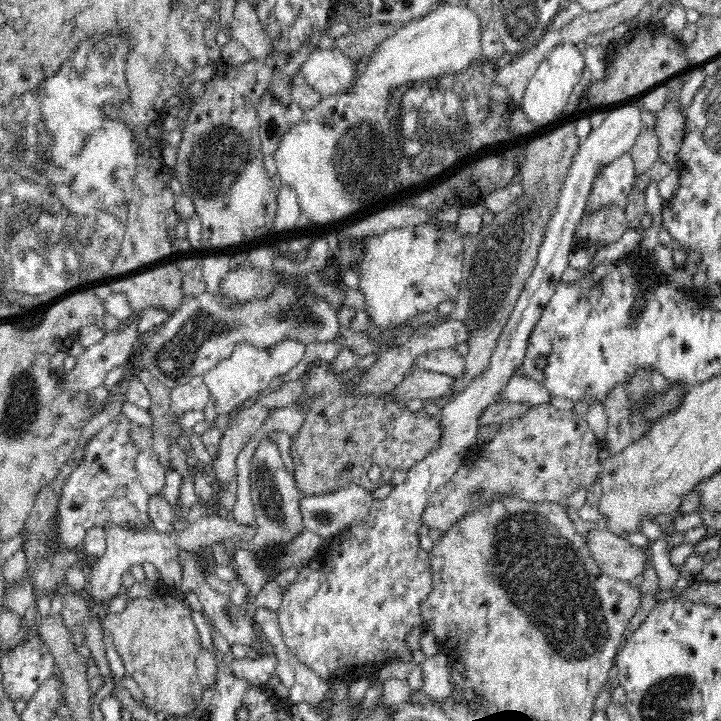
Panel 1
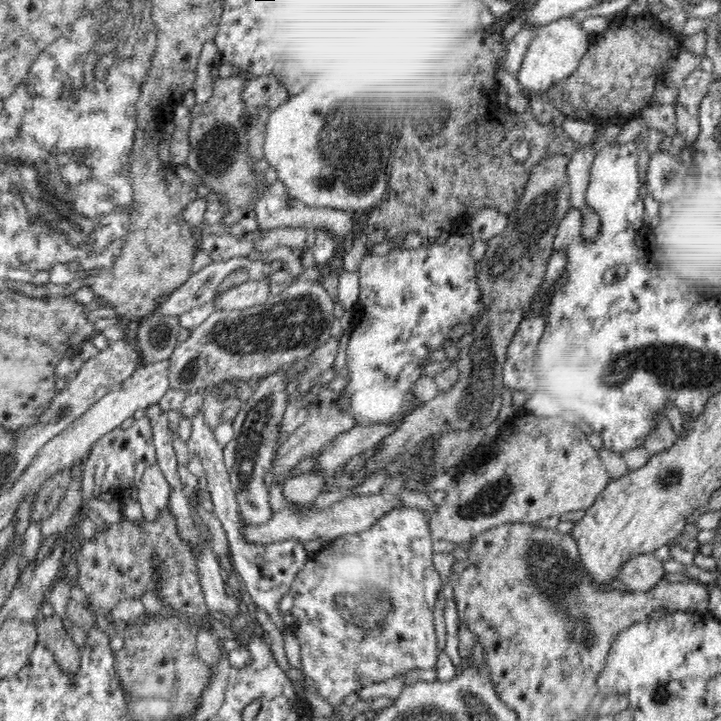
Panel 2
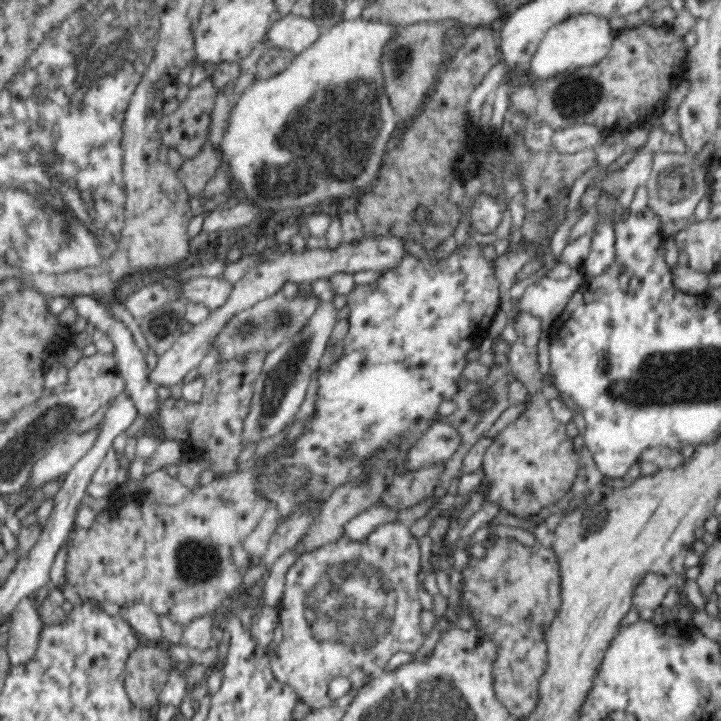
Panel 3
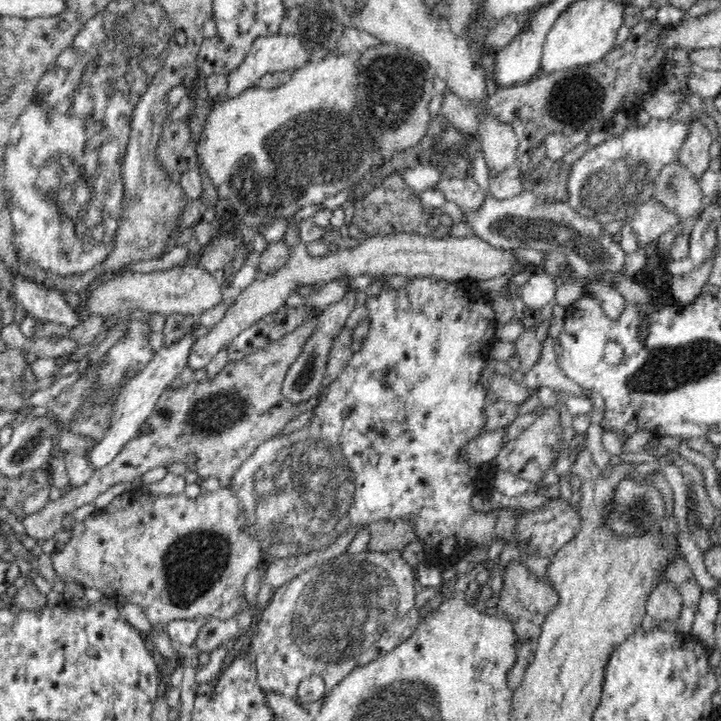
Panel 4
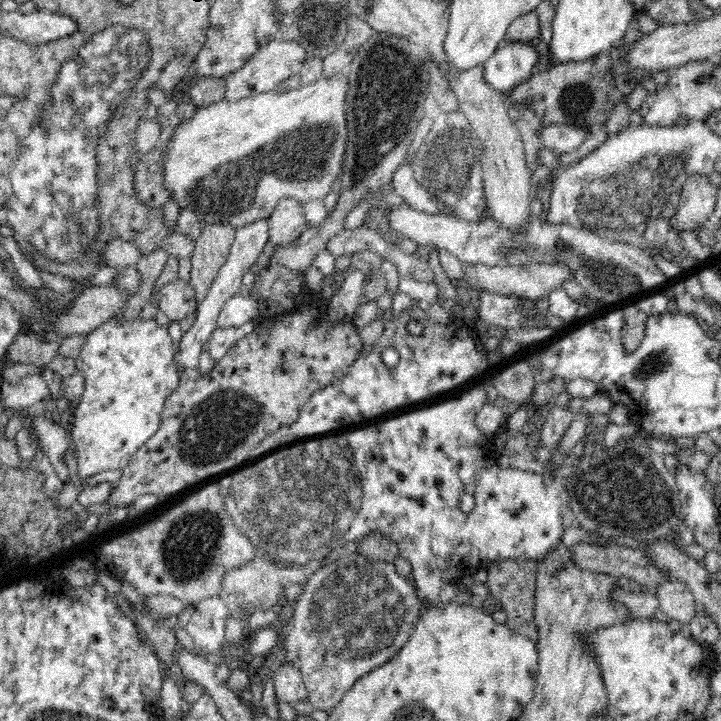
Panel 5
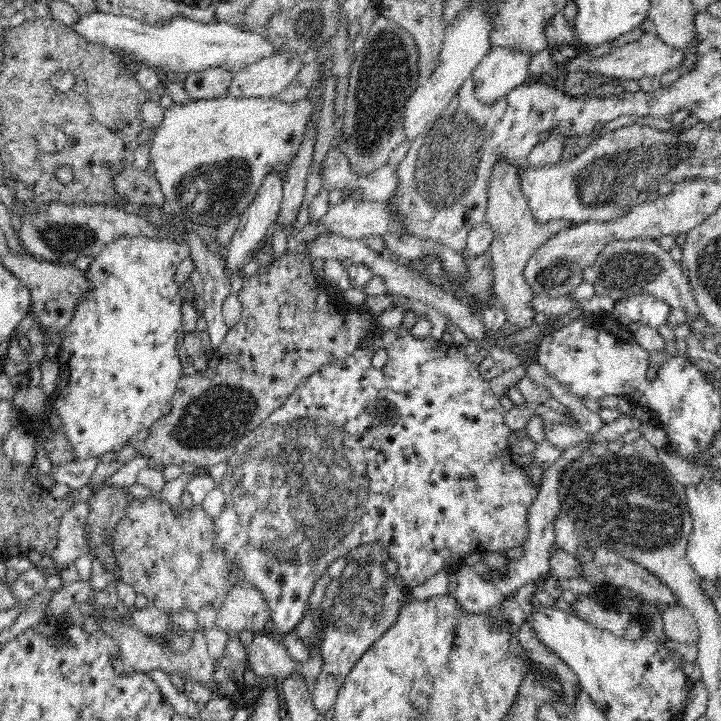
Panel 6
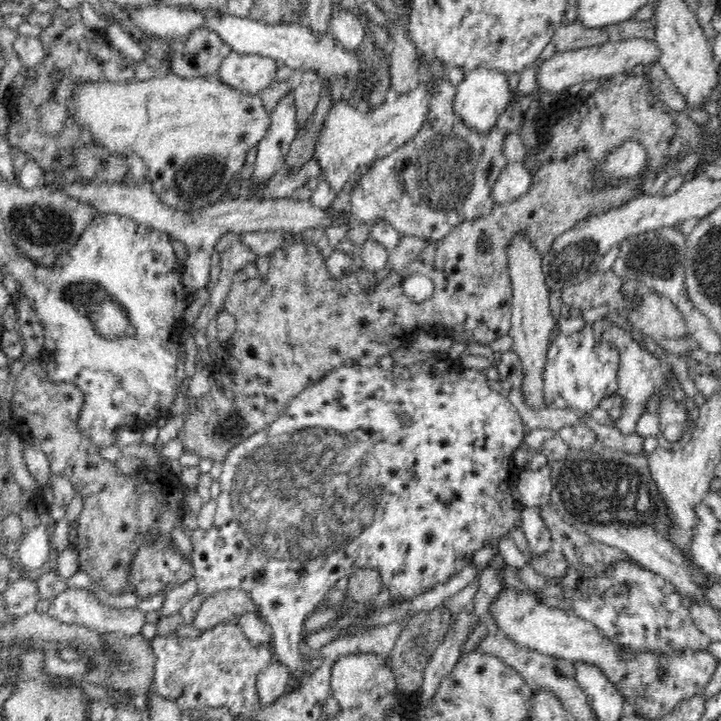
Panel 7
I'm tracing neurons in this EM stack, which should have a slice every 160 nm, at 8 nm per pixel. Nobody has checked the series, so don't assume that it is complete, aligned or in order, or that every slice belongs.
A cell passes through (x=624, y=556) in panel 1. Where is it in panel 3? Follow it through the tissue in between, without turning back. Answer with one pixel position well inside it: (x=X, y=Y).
(x=653, y=591)

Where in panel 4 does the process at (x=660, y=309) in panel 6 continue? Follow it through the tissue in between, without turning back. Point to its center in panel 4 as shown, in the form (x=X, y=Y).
(x=703, y=238)

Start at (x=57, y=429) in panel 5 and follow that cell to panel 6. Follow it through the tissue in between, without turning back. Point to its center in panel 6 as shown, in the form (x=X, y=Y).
(x=76, y=474)

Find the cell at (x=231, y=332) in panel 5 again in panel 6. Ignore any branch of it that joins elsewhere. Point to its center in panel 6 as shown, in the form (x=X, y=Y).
(x=217, y=286)

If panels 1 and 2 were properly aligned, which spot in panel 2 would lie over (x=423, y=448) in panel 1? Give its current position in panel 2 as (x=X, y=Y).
(x=416, y=464)

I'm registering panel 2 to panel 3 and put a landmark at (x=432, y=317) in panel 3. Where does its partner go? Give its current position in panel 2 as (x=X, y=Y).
(x=423, y=322)

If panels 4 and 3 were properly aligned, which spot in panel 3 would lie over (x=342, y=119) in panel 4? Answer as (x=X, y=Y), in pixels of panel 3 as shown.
(x=340, y=104)

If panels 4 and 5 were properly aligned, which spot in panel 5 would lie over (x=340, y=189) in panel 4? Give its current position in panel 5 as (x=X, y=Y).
(x=338, y=196)

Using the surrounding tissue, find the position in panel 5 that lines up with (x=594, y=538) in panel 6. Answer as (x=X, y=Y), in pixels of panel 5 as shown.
(x=588, y=526)

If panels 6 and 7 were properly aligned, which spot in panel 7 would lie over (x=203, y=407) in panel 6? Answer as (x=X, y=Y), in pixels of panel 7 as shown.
(x=202, y=413)

